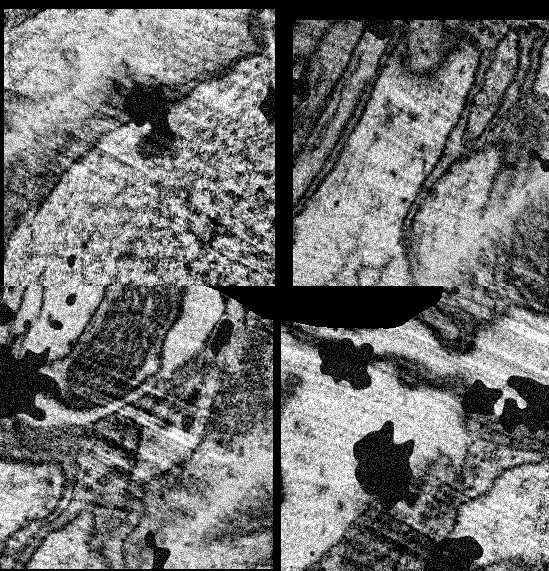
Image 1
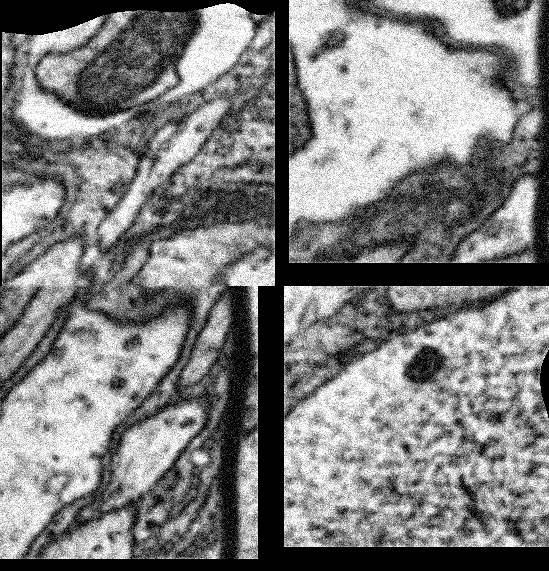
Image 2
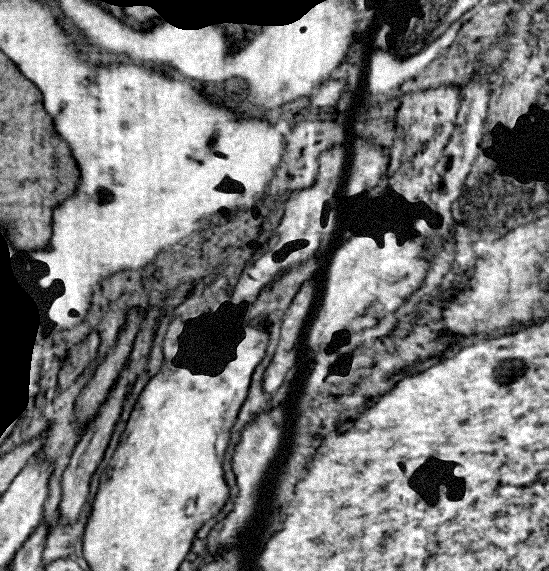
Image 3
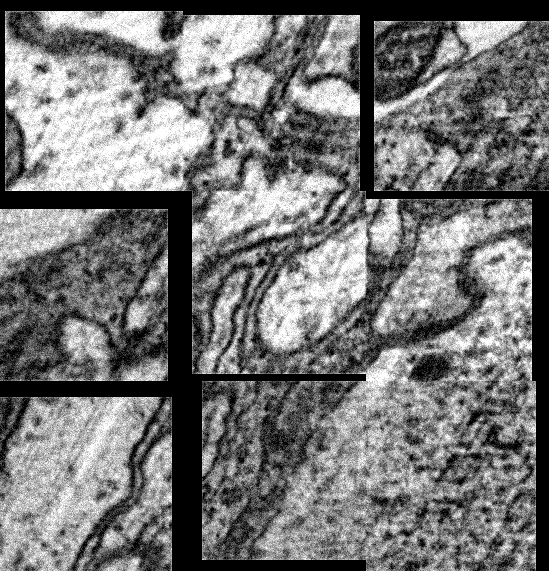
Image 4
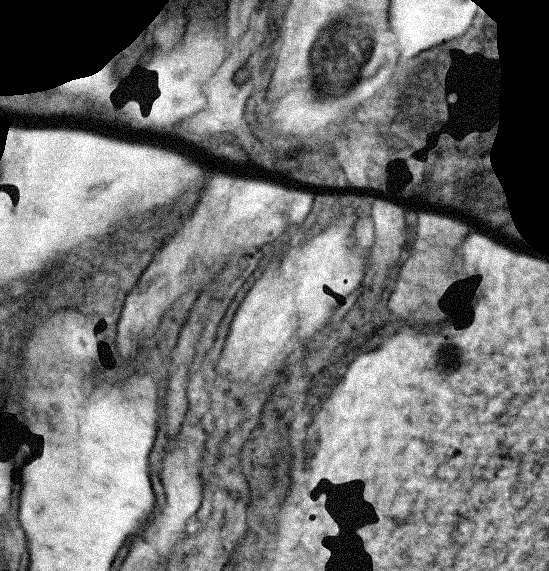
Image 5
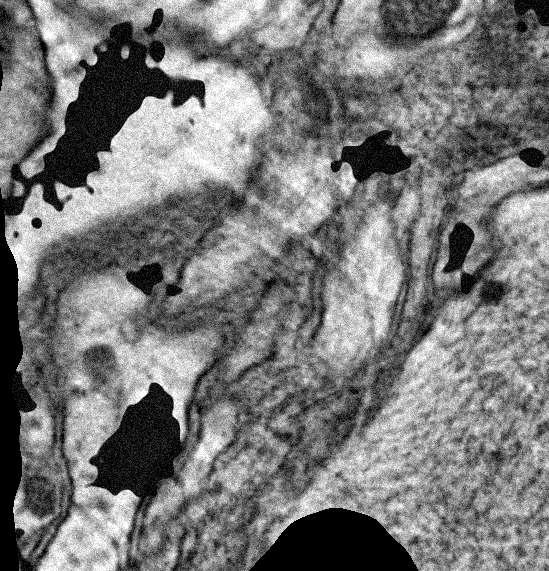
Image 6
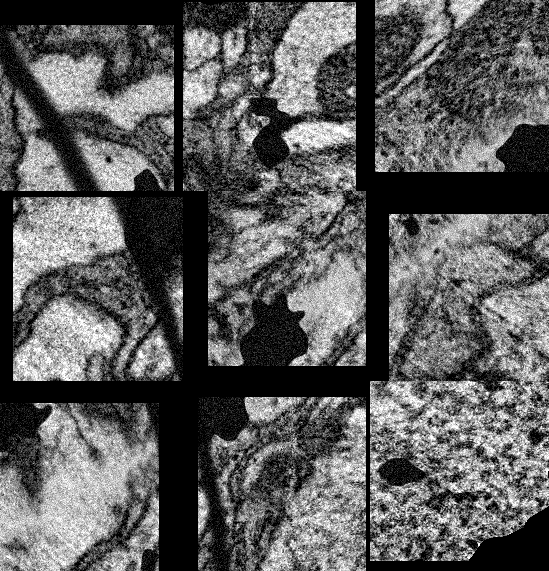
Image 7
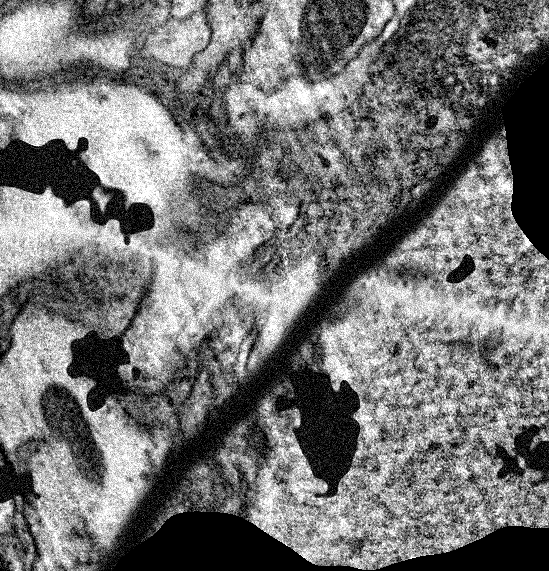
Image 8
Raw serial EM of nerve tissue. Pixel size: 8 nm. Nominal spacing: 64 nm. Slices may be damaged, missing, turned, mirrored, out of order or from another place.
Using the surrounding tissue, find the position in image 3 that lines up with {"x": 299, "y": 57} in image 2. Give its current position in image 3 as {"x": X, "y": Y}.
{"x": 51, "y": 100}

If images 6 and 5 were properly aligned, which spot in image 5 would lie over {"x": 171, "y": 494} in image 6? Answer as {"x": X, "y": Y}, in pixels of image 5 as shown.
{"x": 146, "y": 558}

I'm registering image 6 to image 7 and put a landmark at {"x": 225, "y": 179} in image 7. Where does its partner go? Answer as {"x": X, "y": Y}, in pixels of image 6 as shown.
{"x": 310, "y": 111}

